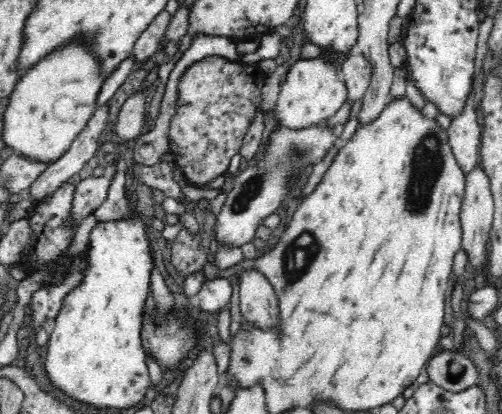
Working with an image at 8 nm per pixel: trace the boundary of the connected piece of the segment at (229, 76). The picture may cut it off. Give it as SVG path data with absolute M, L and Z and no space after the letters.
M208 56L190 64L178 77L178 93L174 116L168 128L170 148L174 163L186 181L196 187L206 188L209 182L227 172L230 160L241 152L247 130L262 104L262 86L268 74L257 63L244 64L220 56Z

